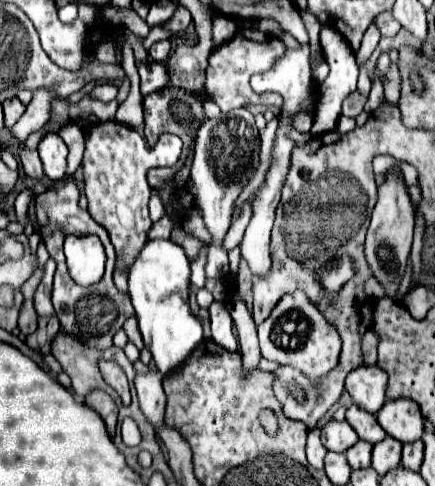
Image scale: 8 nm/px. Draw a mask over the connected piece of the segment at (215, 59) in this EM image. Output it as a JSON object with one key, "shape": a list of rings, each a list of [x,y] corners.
{"shape":[[[251,28],[239,30],[229,42],[219,46],[211,58],[209,58],[209,68],[207,68],[207,80],[205,80],[205,90],[213,98],[213,102],[221,108],[221,112],[229,112],[247,104],[265,104],[265,106],[277,106],[281,108],[283,100],[275,100],[275,94],[255,94],[249,86],[249,78],[253,74],[267,72],[273,62],[277,62],[285,54],[285,44],[277,36],[267,36]]]}

